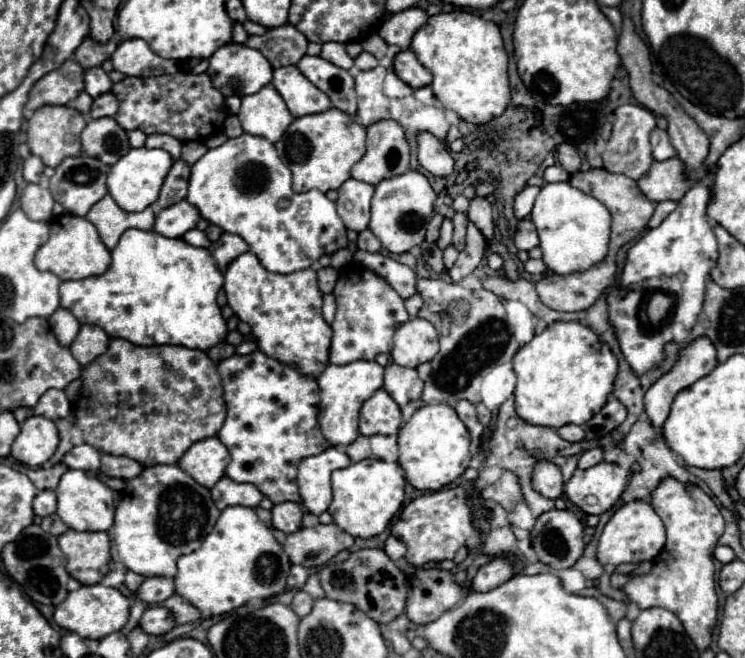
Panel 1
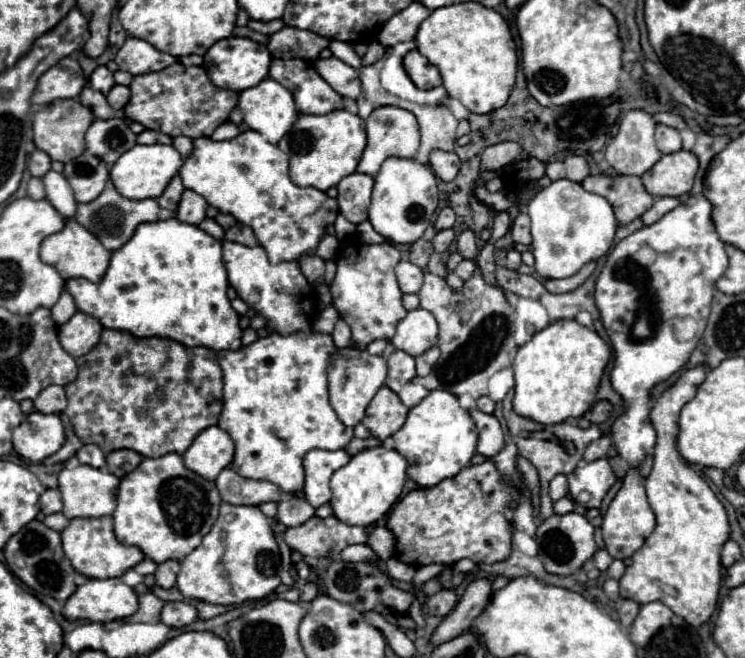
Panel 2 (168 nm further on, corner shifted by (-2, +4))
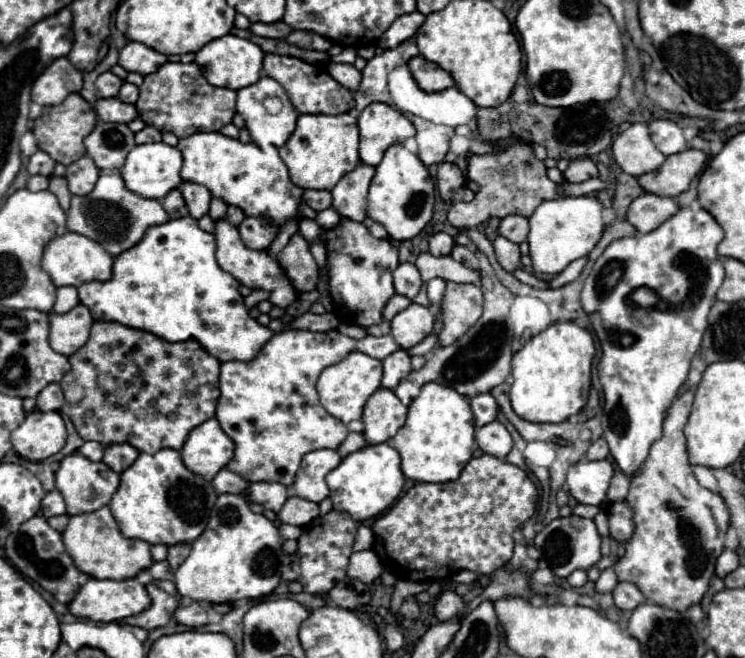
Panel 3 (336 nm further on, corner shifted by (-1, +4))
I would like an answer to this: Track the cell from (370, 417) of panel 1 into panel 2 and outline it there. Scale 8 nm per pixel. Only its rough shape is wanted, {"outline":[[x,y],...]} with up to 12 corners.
{"outline":[[382,386],[362,424],[384,440],[402,428],[408,408]]}

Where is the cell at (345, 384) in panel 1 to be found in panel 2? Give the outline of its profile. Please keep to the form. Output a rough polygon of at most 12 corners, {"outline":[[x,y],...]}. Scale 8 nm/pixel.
{"outline":[[330,356],[330,406],[352,428],[386,380],[386,358]]}

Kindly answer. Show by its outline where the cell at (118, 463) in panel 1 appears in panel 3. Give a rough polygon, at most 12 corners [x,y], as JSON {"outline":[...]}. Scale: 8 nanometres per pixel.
{"outline":[[123,444],[105,448],[103,462],[117,474],[127,470],[139,450]]}

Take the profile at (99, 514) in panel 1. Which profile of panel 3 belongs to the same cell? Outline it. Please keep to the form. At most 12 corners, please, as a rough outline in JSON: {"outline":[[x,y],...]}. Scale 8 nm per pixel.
{"outline":[[79,452],[55,472],[69,516],[109,504],[119,474]]}

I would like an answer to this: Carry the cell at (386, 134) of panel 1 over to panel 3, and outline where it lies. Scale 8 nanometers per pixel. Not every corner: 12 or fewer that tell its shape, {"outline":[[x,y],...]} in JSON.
{"outline":[[369,104],[357,118],[361,162],[415,136],[405,114]]}

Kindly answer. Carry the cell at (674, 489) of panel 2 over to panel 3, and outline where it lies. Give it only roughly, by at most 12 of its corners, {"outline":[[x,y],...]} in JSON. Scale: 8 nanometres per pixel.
{"outline":[[693,390],[631,478],[635,530],[613,564],[647,602],[701,602],[729,508],[695,480]]}

